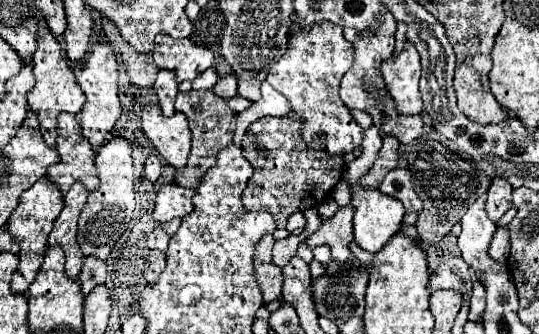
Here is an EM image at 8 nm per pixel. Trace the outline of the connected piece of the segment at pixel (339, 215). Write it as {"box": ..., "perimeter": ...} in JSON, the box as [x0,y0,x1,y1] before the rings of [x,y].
{"box":[307,207,353,263],"perimeter":[[[343,207],[335,213],[335,217],[323,221],[323,225],[307,237],[309,249],[317,245],[329,245],[331,257],[345,263],[353,259],[353,253],[349,251],[349,243],[353,241],[353,207]]]}

